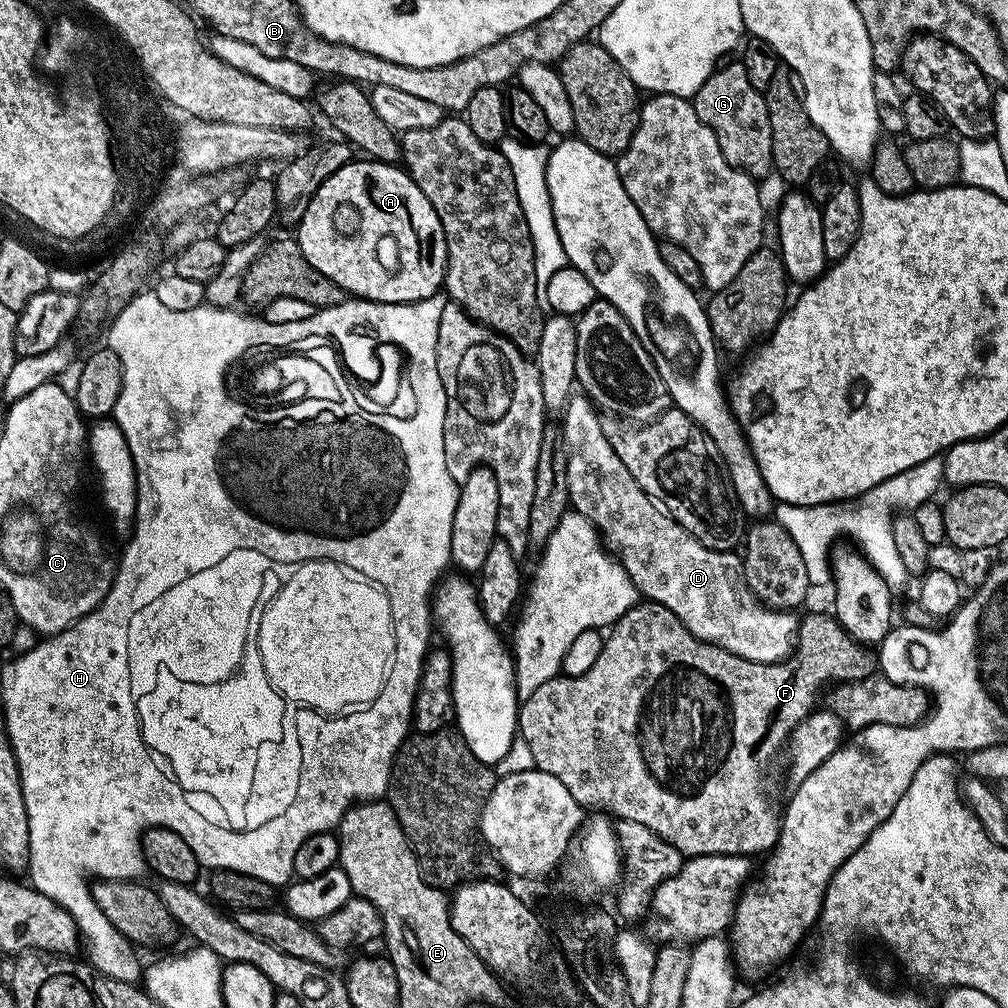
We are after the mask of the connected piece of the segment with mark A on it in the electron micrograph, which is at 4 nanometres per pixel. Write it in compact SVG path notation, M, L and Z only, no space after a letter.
M356 158L342 166L342 170L330 174L330 178L318 186L306 214L300 219L298 231L300 249L306 262L353 297L379 304L413 304L441 291L444 271L448 269L442 222L426 194L422 194L407 171L396 164Z

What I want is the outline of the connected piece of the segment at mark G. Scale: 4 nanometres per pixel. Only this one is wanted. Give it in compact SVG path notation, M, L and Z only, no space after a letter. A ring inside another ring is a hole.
M743 63L727 64L717 67L712 76L706 78L704 85L696 91L692 105L698 118L702 118L702 122L714 130L726 162L742 169L747 176L761 178L773 171L768 103L764 101L764 93L750 86Z

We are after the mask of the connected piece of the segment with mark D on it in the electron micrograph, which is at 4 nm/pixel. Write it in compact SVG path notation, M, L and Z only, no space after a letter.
M570 395L562 409L563 416L562 444L566 449L566 482L570 486L568 499L571 507L596 527L607 551L620 561L634 582L637 593L669 608L680 619L682 626L686 626L686 630L699 640L717 644L730 654L738 654L738 658L763 664L776 664L785 659L798 643L800 620L797 613L763 604L749 590L744 580L741 557L735 551L719 552L698 542L698 538L691 536L669 512L665 512L646 494L646 490L642 490L642 486L638 486L638 482L634 482L630 470L622 466L622 458L614 454L614 446L606 442L606 434L602 434L600 425L601 413L587 395Z

